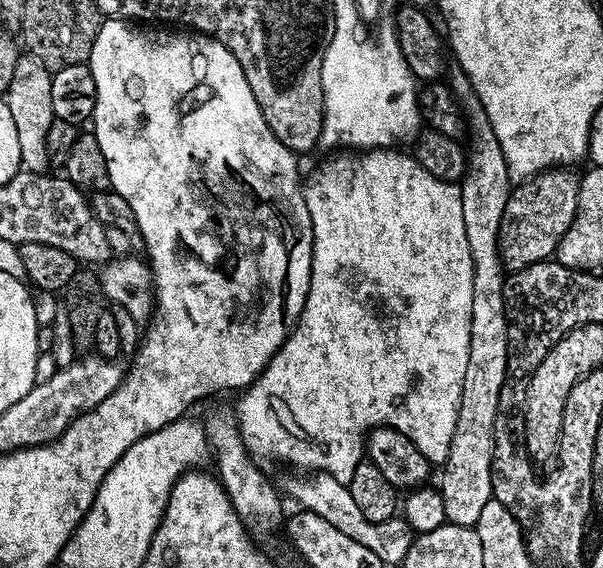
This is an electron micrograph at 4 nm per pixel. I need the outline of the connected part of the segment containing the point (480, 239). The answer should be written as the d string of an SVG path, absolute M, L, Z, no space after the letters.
M452 65L452 68L449 66L446 71L446 82L449 89L452 90L452 96L460 105L460 112L464 115L468 167L464 171L459 189L462 197L462 221L466 221L466 241L470 245L470 257L474 265L474 293L470 301L470 357L466 361L466 377L462 381L458 421L454 425L454 437L450 441L448 459L442 465L444 476L440 479L438 490L442 497L445 520L459 527L475 528L486 501L490 501L494 497L492 471L494 475L495 421L501 414L500 394L503 393L504 387L506 388L508 377L508 326L504 312L506 272L503 263L500 262L498 233L502 225L502 213L506 209L506 201L510 194L510 176L506 157L502 153L502 145L498 145L498 137L490 125L490 117L486 117L486 109L482 105L468 74L458 65Z

